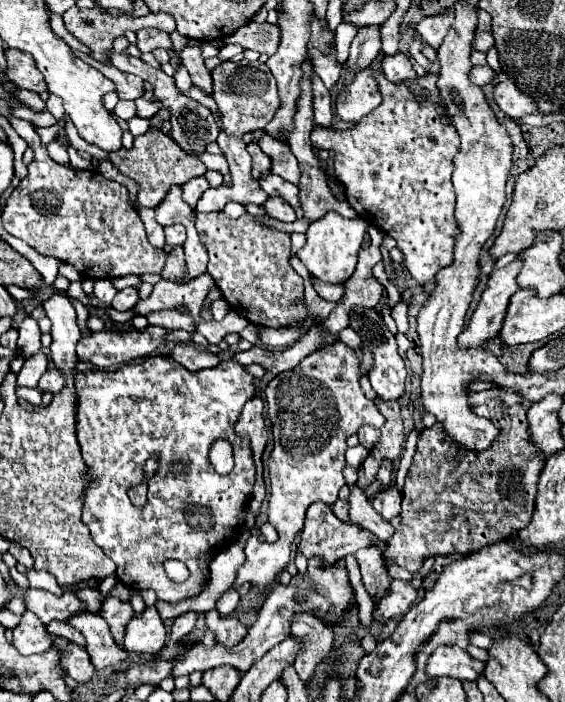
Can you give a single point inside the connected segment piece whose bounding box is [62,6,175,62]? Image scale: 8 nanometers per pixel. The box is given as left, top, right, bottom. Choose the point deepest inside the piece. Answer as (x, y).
(95, 28)

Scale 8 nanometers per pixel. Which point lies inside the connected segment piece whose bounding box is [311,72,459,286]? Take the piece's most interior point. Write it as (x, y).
(395, 165)

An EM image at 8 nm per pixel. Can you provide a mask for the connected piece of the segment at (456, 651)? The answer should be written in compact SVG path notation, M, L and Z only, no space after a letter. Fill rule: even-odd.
M441 646L437 648L429 662L427 662L427 674L433 676L451 676L457 680L471 680L477 682L481 676L485 676L485 662L479 662L471 658L461 648Z

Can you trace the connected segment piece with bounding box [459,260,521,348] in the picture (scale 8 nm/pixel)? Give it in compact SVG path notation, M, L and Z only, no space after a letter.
M515 260L491 274L469 326L459 336L459 344L463 348L483 346L489 338L499 334L507 314L509 300L519 290L515 280L519 272L521 272L521 260Z

